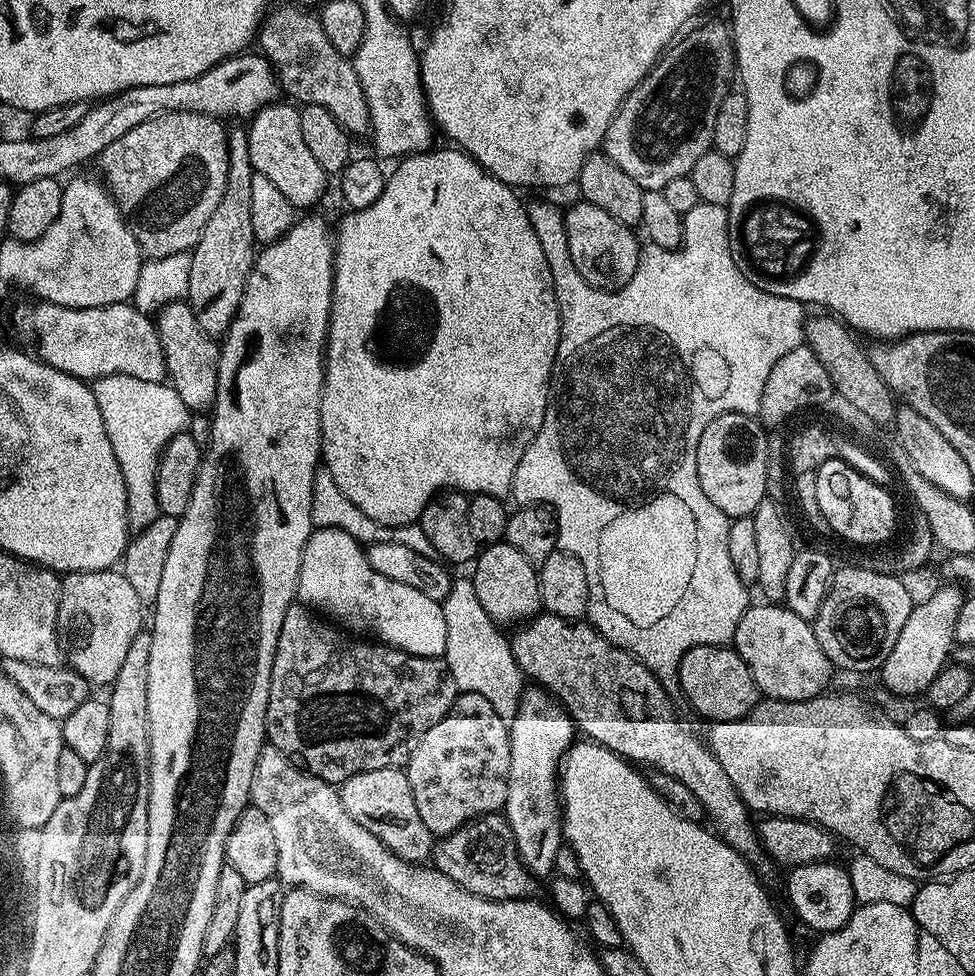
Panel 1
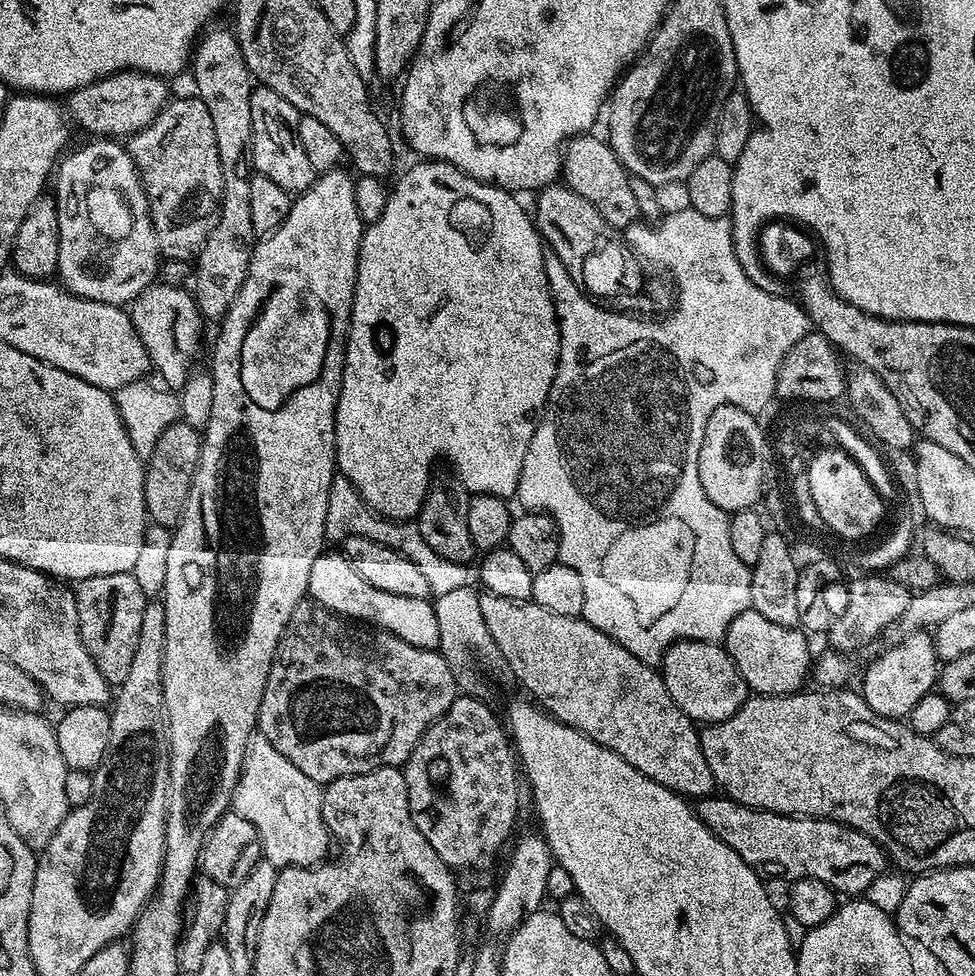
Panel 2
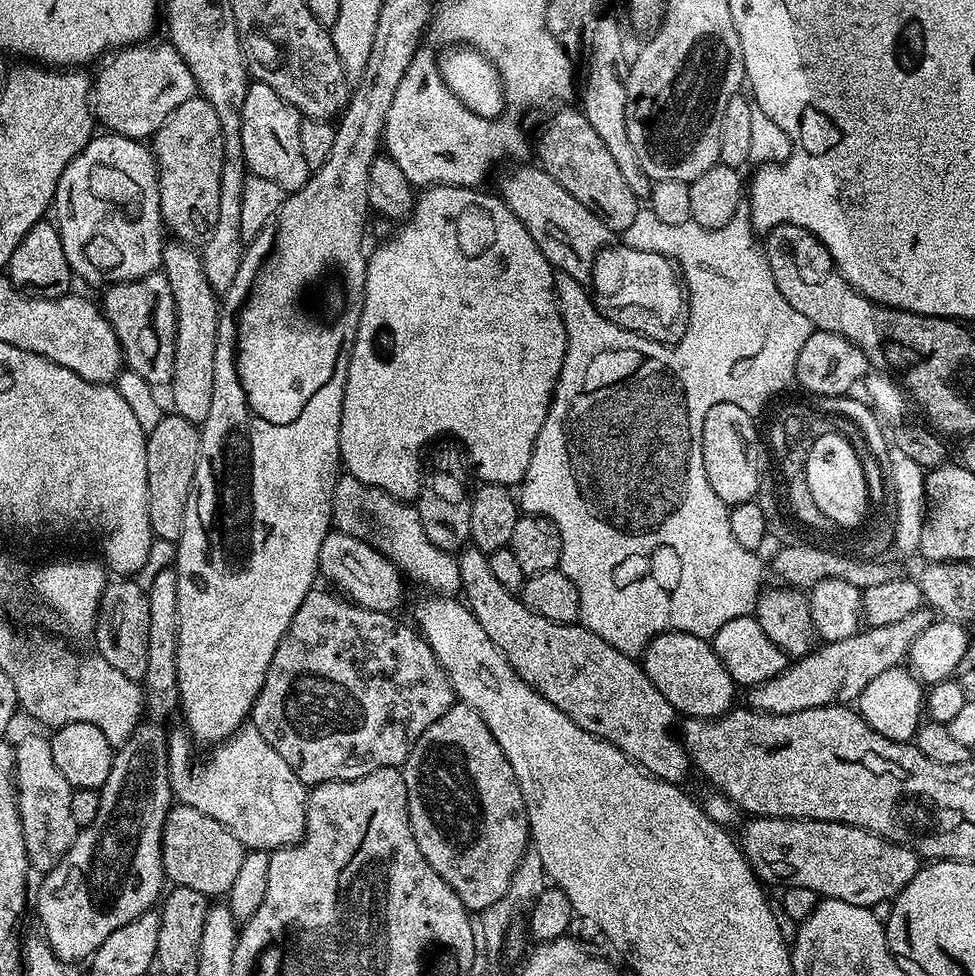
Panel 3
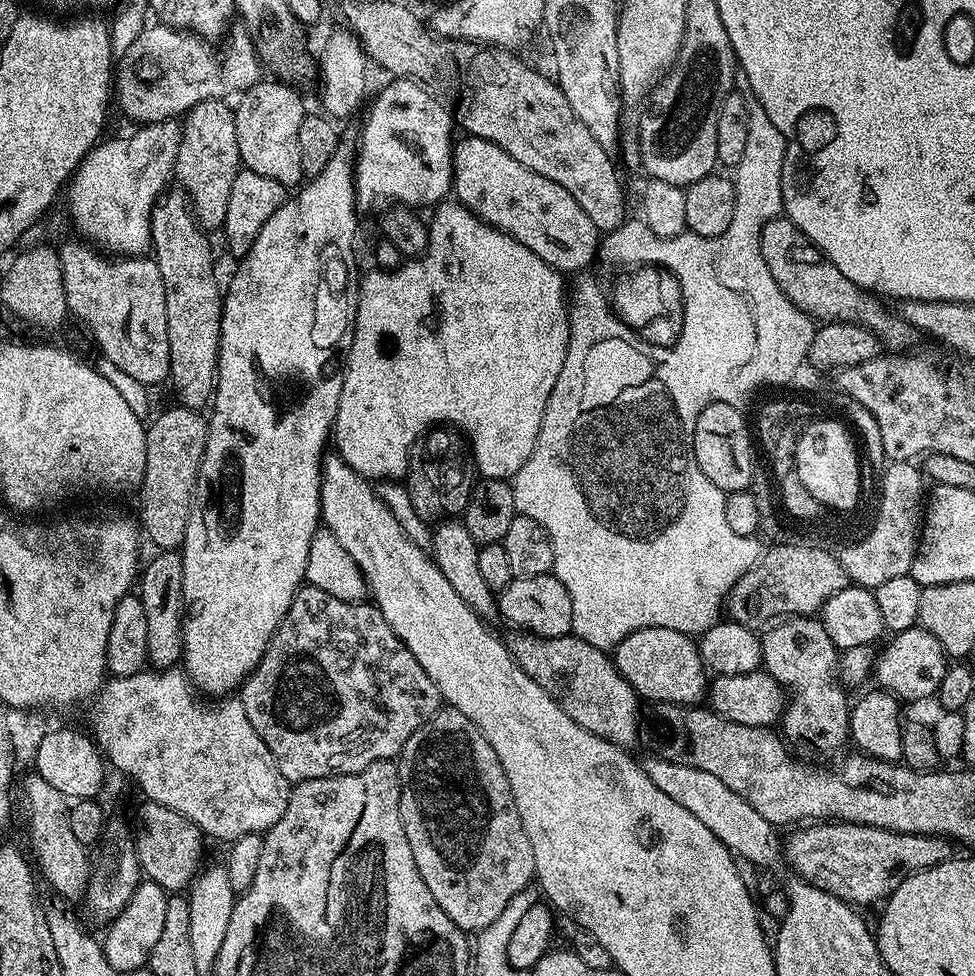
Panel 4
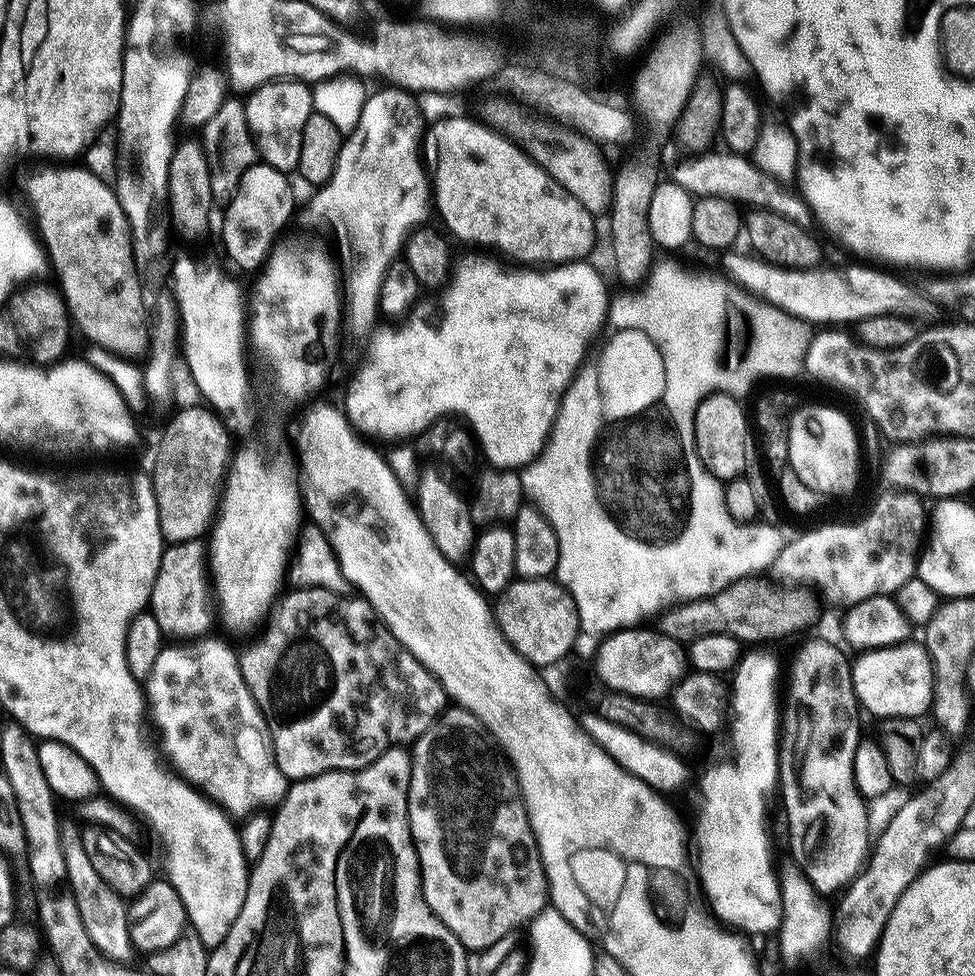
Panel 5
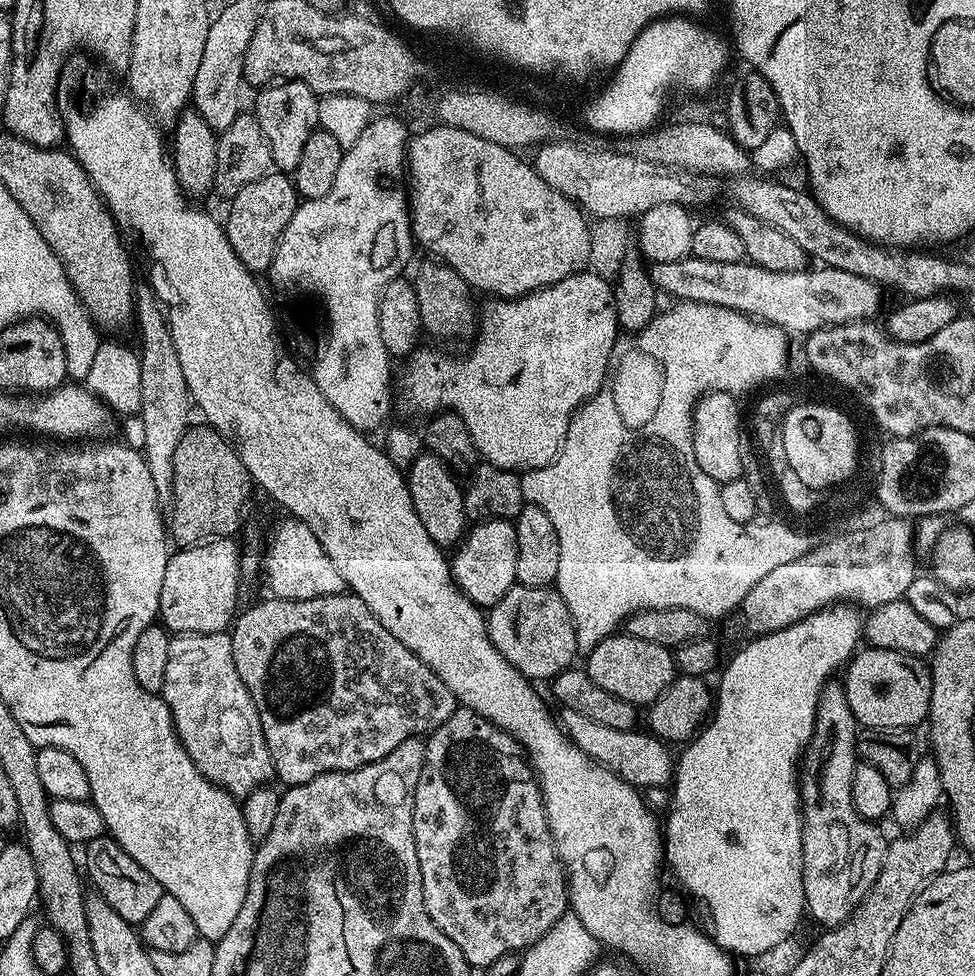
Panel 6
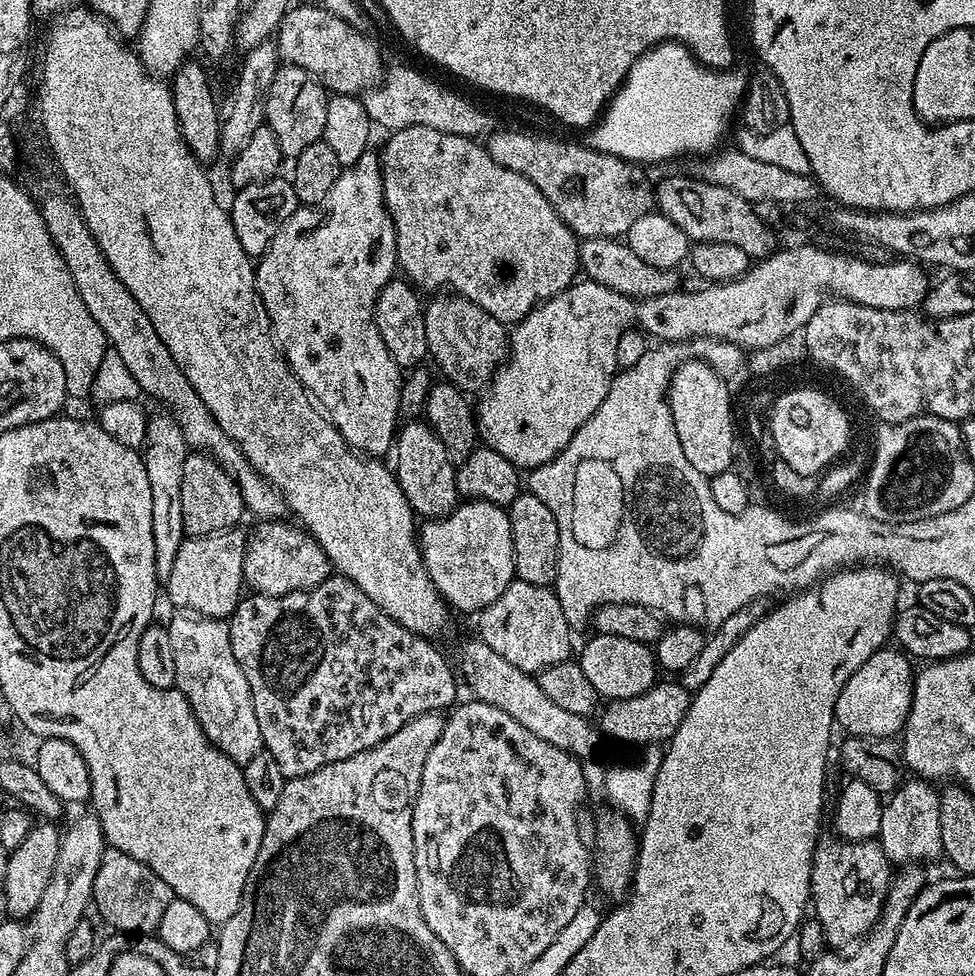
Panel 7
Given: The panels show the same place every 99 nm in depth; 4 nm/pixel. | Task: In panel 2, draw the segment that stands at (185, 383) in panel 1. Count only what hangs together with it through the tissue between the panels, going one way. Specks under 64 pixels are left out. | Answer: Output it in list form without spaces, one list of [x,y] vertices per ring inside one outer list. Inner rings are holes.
[[[153,282],[131,302],[130,315],[132,326],[146,348],[149,365],[165,380],[163,383],[169,389],[181,389],[193,371],[196,355],[200,352],[202,317],[196,309],[193,293],[189,289],[187,292],[184,286]]]

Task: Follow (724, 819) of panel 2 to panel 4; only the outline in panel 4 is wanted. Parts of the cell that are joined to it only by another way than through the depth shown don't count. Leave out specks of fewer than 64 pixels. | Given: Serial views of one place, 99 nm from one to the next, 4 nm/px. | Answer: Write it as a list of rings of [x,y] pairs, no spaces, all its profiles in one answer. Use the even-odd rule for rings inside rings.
[[[816,822],[805,832],[796,832],[783,845],[786,864],[805,884],[826,890],[845,904],[876,904],[887,901],[906,878],[953,859],[953,841],[946,836],[919,836],[891,832],[865,824]]]

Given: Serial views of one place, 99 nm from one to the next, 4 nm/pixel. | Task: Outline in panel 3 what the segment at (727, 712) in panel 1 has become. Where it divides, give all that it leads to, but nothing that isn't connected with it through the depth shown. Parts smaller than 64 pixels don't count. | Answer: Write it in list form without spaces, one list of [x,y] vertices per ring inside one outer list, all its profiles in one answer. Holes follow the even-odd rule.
[[[661,632],[653,636],[644,649],[642,667],[650,682],[662,690],[662,698],[666,698],[681,717],[714,720],[733,707],[738,685],[703,636],[685,632]]]

